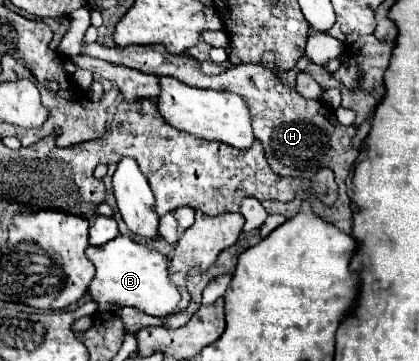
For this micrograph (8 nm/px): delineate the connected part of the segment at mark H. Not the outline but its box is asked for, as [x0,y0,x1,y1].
[80,42,360,224]

